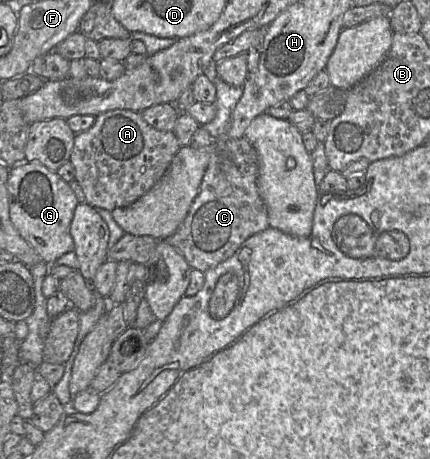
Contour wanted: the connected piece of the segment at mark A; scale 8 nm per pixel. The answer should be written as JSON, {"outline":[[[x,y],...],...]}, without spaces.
{"outline":[[[115,109],[95,116],[91,128],[75,134],[70,162],[75,168],[74,179],[85,194],[85,203],[93,208],[112,211],[126,207],[145,195],[165,174],[181,145],[173,131],[160,131],[149,125],[141,112]]]}

